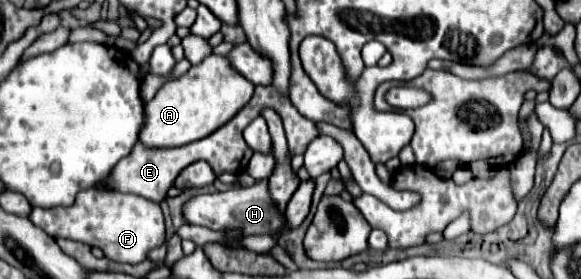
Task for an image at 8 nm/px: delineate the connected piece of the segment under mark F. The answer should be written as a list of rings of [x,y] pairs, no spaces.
[[[95,187],[81,191],[69,207],[33,207],[29,219],[51,237],[65,237],[99,247],[107,259],[119,263],[141,263],[147,259],[147,251],[165,243],[165,221],[161,207],[155,201],[107,193]]]

